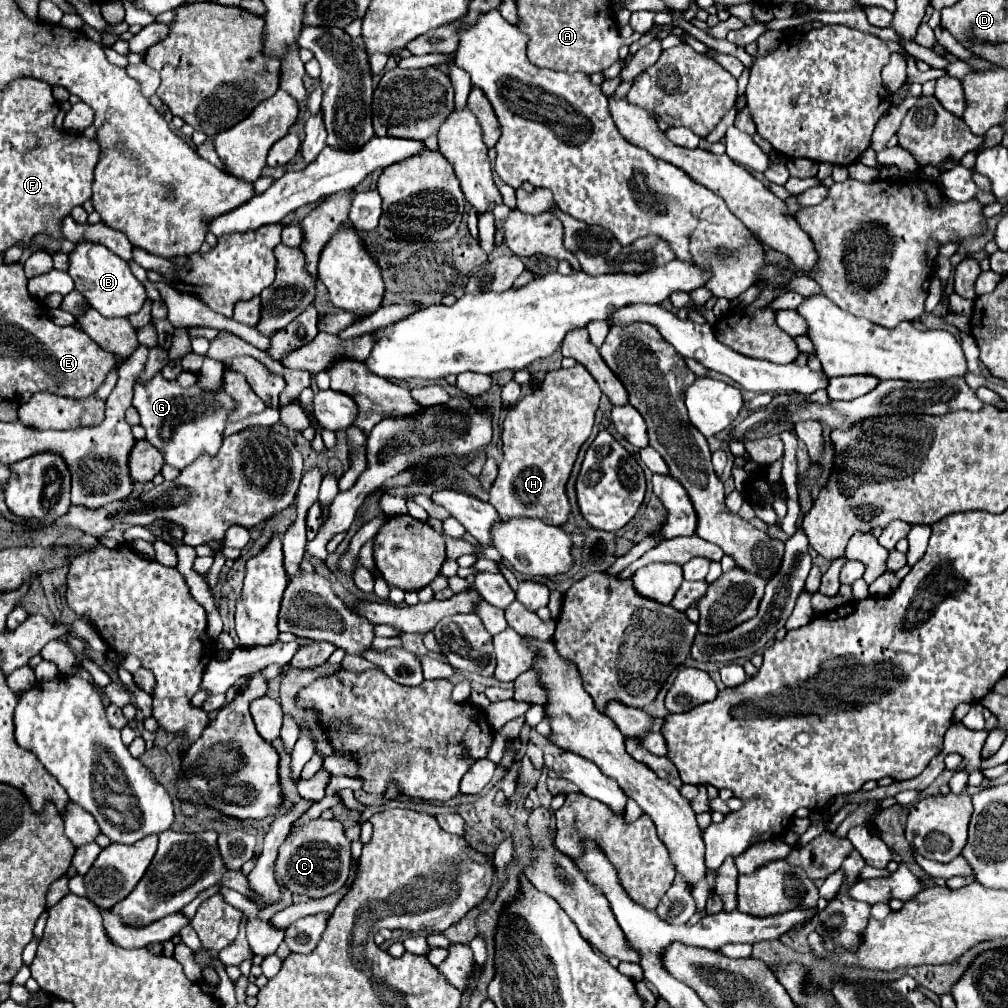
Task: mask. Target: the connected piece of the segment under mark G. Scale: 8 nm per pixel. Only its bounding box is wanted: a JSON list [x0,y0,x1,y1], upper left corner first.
[134,374,236,470]

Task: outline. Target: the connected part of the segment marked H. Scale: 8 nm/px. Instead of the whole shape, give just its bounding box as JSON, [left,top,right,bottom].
[488,364,600,526]

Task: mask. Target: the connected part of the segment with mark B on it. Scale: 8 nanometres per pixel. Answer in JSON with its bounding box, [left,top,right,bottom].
[68,242,146,318]

